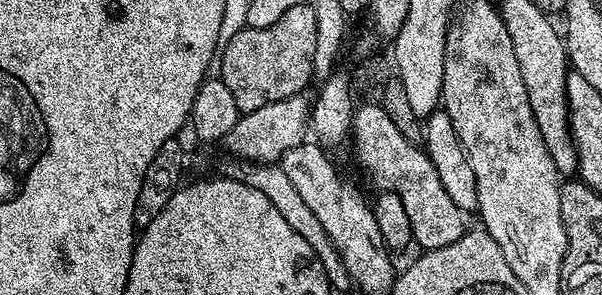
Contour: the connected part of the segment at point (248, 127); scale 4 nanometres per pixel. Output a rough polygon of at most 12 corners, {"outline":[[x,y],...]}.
{"outline":[[304,94],[242,114],[230,156],[276,164],[306,142]]}

